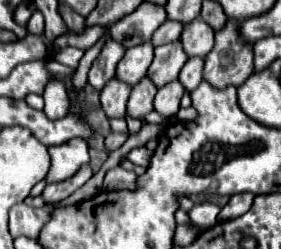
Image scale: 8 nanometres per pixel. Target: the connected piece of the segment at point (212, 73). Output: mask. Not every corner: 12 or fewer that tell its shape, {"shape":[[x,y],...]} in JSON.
{"shape":[[229,21],[215,33],[203,81],[239,87],[253,73],[253,51]]}

